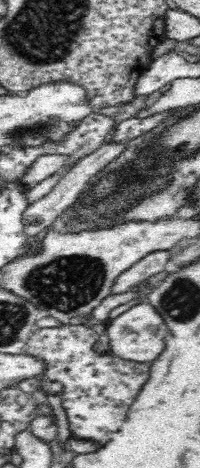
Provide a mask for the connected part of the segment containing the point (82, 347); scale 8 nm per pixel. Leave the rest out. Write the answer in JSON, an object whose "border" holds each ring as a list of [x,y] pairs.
{"border":[[[84,324],[36,327],[23,353],[44,362],[42,373],[48,384],[56,381],[62,385],[59,395],[68,419],[70,437],[103,446],[125,426],[130,406],[148,381],[151,362],[128,361],[108,351],[99,351],[95,345],[100,338],[91,326]]]}

